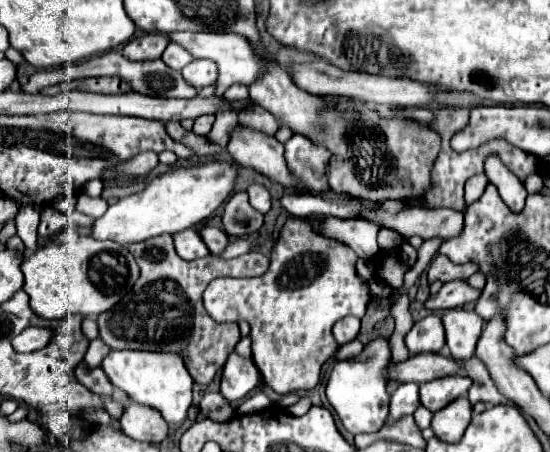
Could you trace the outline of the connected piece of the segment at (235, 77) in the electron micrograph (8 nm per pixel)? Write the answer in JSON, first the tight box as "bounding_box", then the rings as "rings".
{"bounding_box":[169,32,263,96],"rings":[[[171,32],[169,40],[175,44],[181,44],[193,58],[209,58],[219,66],[219,78],[217,78],[217,94],[223,96],[223,92],[235,84],[251,84],[259,78],[263,72],[263,60],[255,54],[255,50],[249,46],[249,42],[239,34],[223,34],[223,32]]]}

